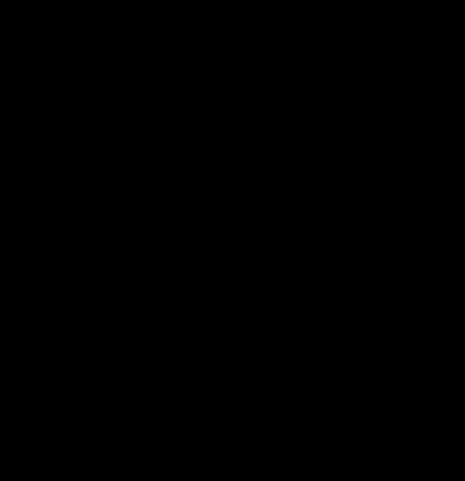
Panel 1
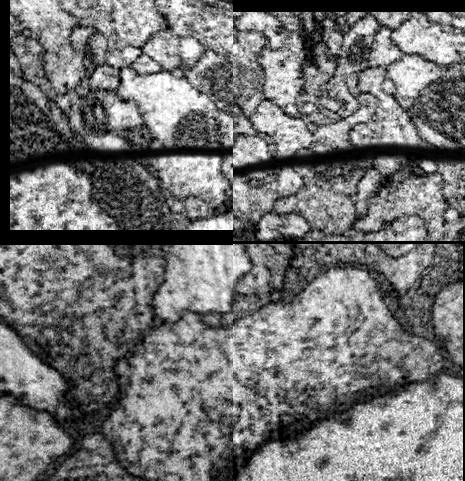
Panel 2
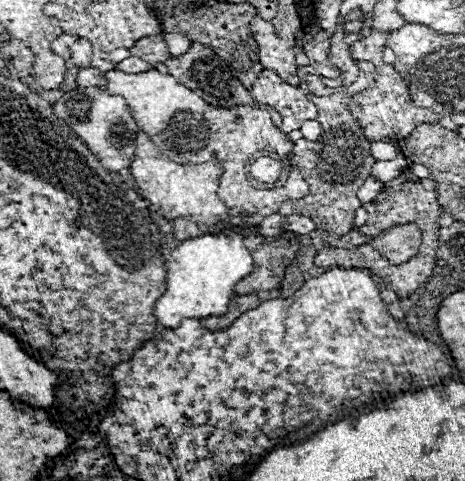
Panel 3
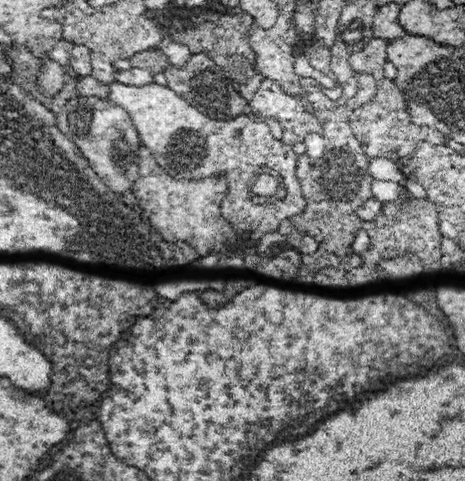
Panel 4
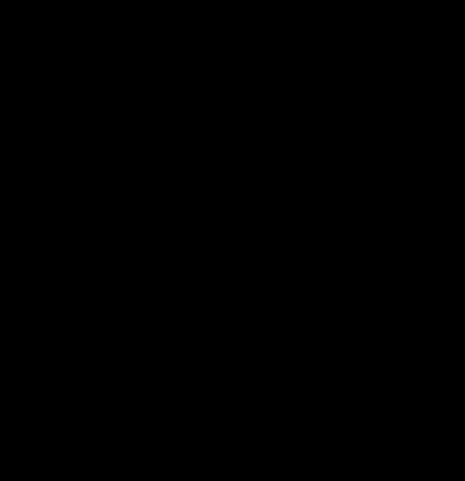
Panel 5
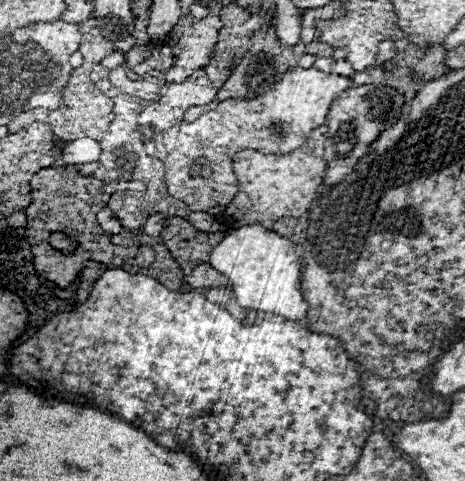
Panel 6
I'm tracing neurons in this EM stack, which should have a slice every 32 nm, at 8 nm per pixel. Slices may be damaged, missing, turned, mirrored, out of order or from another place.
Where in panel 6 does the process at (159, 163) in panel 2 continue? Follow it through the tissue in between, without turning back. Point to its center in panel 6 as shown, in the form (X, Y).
(271, 187)

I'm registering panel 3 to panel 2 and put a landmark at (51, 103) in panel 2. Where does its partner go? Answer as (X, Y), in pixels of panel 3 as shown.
(35, 97)

